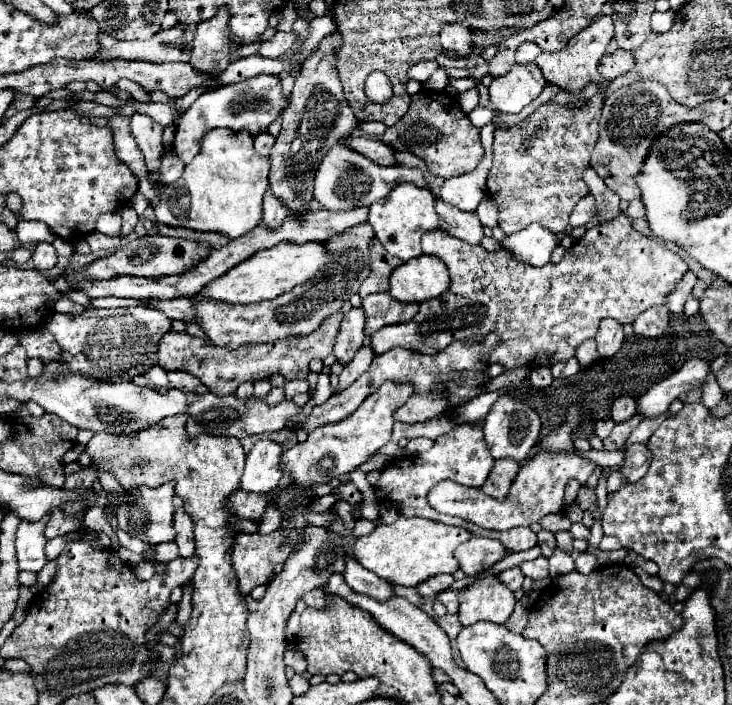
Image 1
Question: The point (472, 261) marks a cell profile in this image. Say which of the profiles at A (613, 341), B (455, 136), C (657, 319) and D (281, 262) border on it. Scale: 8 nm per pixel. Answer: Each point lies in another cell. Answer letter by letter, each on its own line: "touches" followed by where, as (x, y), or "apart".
A: touches (604, 319)
B: apart
C: touches (647, 310)
D: apart

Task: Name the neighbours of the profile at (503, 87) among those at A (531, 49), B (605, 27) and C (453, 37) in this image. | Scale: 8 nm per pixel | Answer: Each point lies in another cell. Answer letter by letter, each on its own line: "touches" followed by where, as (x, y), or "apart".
A: touches (525, 64)
B: touches (541, 71)
C: apart

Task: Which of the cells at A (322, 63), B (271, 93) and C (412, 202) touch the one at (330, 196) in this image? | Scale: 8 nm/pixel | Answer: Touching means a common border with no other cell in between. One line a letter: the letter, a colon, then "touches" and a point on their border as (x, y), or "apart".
A: touches (318, 167)
B: apart
C: touches (395, 186)

